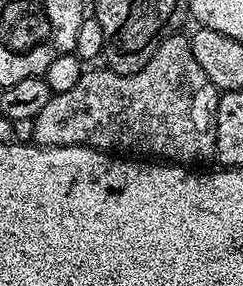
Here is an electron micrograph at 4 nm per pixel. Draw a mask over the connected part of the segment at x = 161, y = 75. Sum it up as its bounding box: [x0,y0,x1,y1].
[33,33,220,165]

